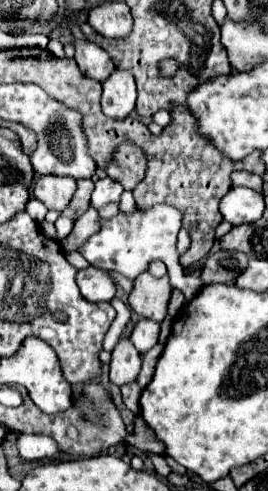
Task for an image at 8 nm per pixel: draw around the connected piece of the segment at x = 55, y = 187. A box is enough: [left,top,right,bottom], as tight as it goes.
[34,175,76,213]

